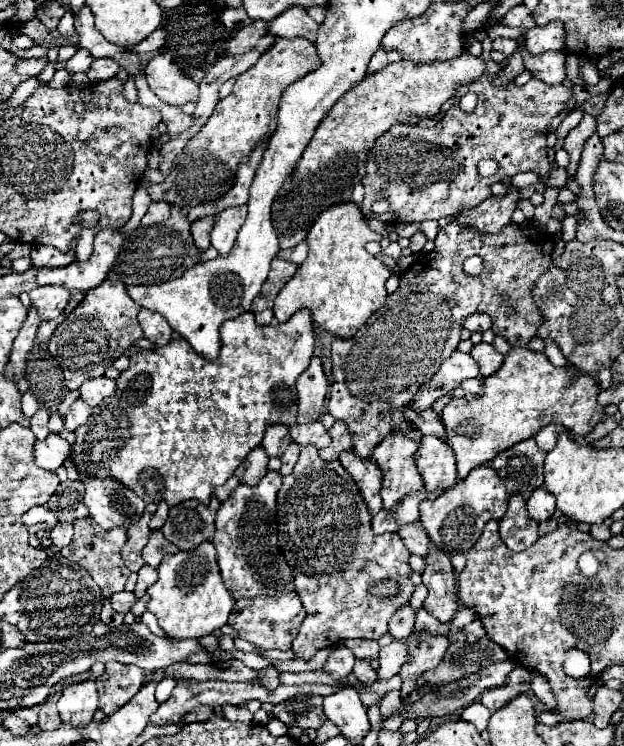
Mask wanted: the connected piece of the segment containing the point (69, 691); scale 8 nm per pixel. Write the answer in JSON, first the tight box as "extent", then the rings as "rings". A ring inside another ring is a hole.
{"extent":[58,681,98,725],"rings":[[[80,681],[66,685],[58,701],[58,713],[62,721],[72,725],[84,725],[92,721],[94,711],[98,709],[98,693],[94,681]]]}

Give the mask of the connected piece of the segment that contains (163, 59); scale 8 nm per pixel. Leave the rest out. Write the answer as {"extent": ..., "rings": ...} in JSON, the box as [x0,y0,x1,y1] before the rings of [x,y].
{"extent":[146,53,200,107],"rings":[[[168,53],[156,55],[146,67],[146,79],[156,97],[168,105],[182,107],[184,103],[196,103],[200,87],[196,81],[186,77]]]}

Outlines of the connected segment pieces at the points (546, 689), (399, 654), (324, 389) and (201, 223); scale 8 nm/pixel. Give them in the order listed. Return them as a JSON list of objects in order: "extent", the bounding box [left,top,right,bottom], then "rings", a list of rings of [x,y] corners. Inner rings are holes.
[{"extent":[531,675,556,710],"rings":[[[531,675],[531,690],[550,710],[556,710],[556,700],[550,686],[542,676]]]},{"extent":[378,641,408,681],"rings":[[[394,641],[380,649],[378,655],[378,681],[388,681],[392,675],[400,671],[400,665],[408,659],[406,655],[406,641]]]},{"extent":[298,357,328,423],"rings":[[[312,357],[310,367],[298,377],[298,423],[312,423],[320,417],[324,397],[328,393],[328,381],[318,357]]]},{"extent":[192,215,214,251],"rings":[[[208,215],[208,217],[202,217],[202,219],[196,219],[192,221],[192,237],[194,237],[194,243],[200,251],[206,251],[210,247],[210,229],[212,229],[212,221],[214,217]]]}]

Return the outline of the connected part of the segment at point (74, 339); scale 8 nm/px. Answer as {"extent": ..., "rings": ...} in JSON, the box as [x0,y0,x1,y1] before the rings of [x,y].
{"extent":[48,271,142,389],"rings":[[[110,271],[106,281],[94,289],[86,291],[82,303],[56,327],[48,349],[60,359],[68,389],[80,389],[88,379],[104,375],[104,371],[118,359],[134,341],[142,339],[142,329],[138,325],[140,305],[132,301],[126,293],[126,285],[120,277]]]}

